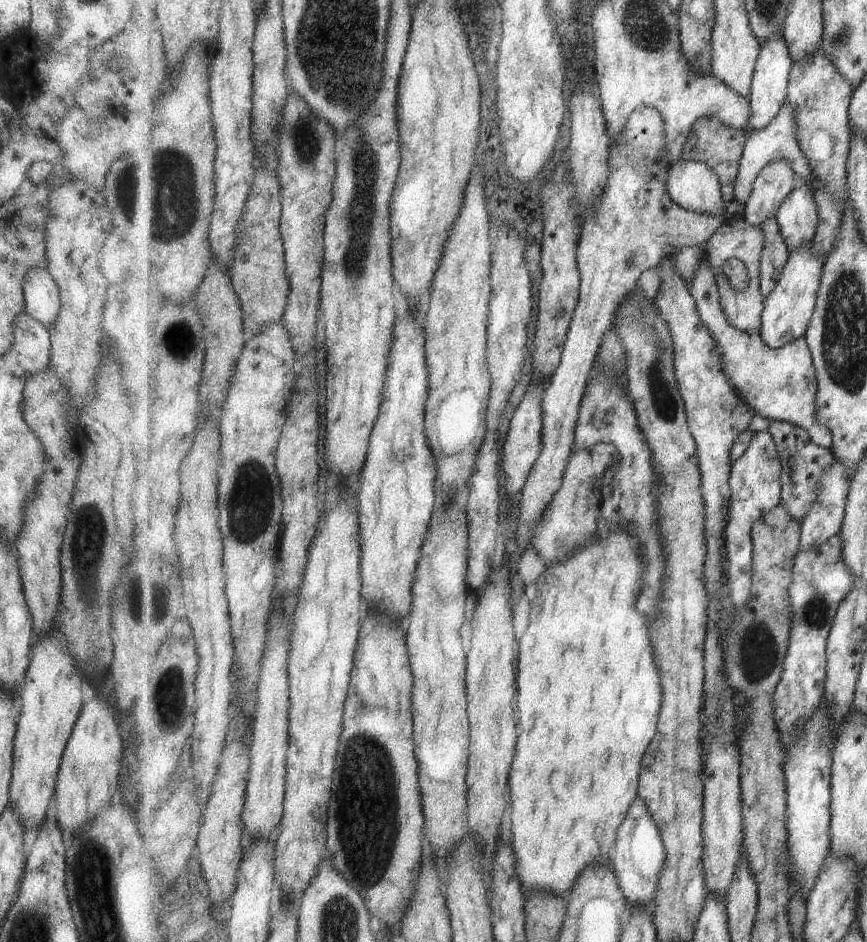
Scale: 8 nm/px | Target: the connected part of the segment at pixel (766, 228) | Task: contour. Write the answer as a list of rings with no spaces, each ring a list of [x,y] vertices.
[[[777,217],[768,218],[762,226],[765,235],[761,257],[760,281],[765,298],[773,292],[781,280],[785,265],[789,262],[791,250],[784,241]]]

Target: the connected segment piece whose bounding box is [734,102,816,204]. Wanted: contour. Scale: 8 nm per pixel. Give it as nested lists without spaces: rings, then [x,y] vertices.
[[[786,102],[779,116],[767,128],[755,131],[749,135],[744,149],[744,156],[741,159],[740,172],[734,186],[737,201],[746,204],[750,200],[756,178],[772,162],[788,161],[792,164],[792,167],[796,170],[796,174],[802,182],[812,182],[816,177],[812,174],[812,168],[808,158],[801,150],[800,142],[796,135],[796,126],[796,110],[790,106],[789,102]]]

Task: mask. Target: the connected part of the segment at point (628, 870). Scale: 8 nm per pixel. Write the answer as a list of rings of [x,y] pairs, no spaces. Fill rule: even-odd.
[[[638,796],[618,830],[618,837],[611,856],[611,864],[619,879],[621,890],[624,890],[625,898],[628,898],[630,902],[630,908],[637,904],[653,906],[660,878],[667,862],[667,854],[660,828],[656,825],[650,808]]]

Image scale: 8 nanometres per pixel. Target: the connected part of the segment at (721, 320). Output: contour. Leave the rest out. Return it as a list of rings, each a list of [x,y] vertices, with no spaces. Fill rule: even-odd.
[[[708,256],[698,263],[696,277],[691,282],[690,289],[696,299],[696,307],[701,315],[705,326],[711,331],[711,336],[718,346],[723,370],[726,372],[728,381],[732,387],[740,394],[740,397],[748,403],[755,415],[761,415],[766,419],[773,417],[775,420],[789,421],[793,424],[803,427],[809,431],[809,436],[813,442],[819,446],[831,449],[833,446],[833,437],[831,429],[818,421],[818,378],[816,375],[816,366],[812,359],[812,351],[809,348],[805,337],[790,342],[780,349],[769,348],[759,334],[751,335],[747,332],[736,329],[728,320],[724,308],[720,303],[720,288],[716,281],[717,271],[712,269]]]

